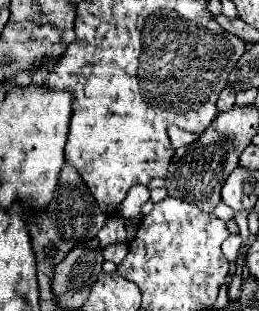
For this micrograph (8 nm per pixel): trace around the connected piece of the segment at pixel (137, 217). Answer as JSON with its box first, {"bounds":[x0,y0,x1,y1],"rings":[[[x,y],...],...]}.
{"bounds":[120,187,150,221],"rings":[[[132,187],[132,191],[128,191],[124,203],[120,205],[120,215],[126,219],[134,219],[134,221],[142,221],[142,205],[150,199],[148,187]]]}

